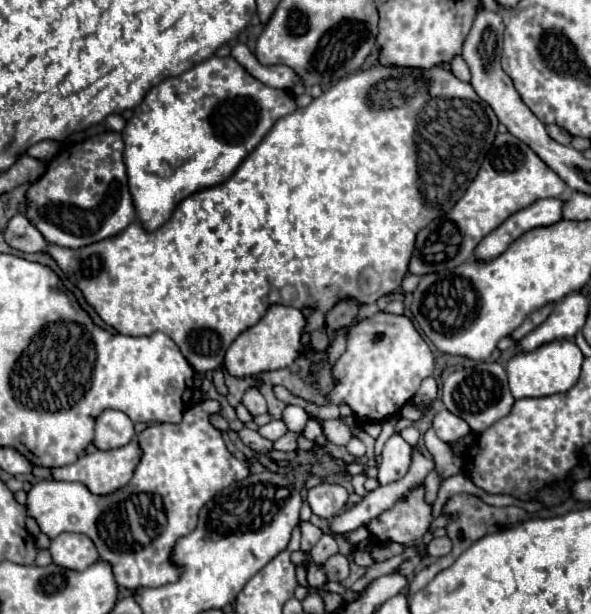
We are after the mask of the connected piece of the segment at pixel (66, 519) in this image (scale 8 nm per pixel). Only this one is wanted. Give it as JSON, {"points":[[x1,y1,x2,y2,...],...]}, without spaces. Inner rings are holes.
{"points":[[196,390,194,398,200,402,184,412,180,424,154,424,136,436,144,456,134,478,124,488,114,494,98,496,82,482,44,480,34,484,28,492,28,516,36,518,40,530,50,538,62,532,86,534,98,548,100,558,112,564,118,586,130,590,140,586,156,588,178,580,178,568,168,562,174,542,194,530,200,508,212,500,216,492,248,476,248,464,226,450,220,430,208,420,212,412,220,410,220,404,206,398,200,390],[128,506,134,506,138,512,140,524,150,536,150,544,142,546,134,540,128,522],[116,514,122,518,118,528,112,528,112,516,116,518]]}

